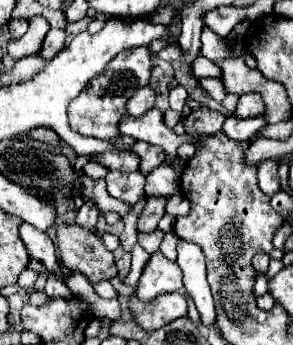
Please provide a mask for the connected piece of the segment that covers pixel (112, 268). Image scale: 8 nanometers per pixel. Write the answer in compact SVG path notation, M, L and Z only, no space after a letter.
M58 224L56 232L60 260L68 270L84 274L90 284L118 276L112 252L104 248L98 234L88 234L76 224Z

